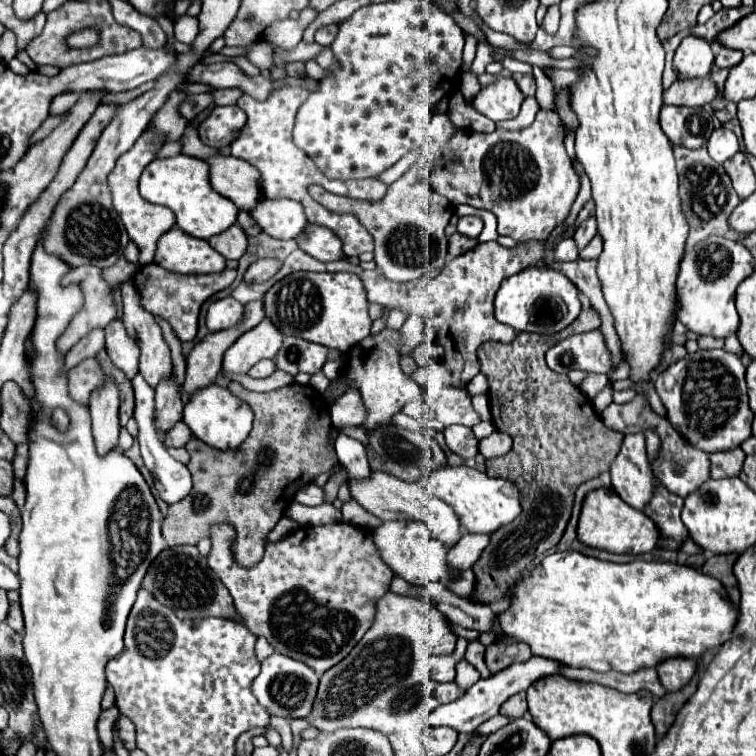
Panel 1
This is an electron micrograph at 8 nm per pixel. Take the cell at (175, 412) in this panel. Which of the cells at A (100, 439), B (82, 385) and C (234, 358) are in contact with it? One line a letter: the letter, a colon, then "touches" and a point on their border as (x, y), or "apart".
A: apart
B: apart
C: apart

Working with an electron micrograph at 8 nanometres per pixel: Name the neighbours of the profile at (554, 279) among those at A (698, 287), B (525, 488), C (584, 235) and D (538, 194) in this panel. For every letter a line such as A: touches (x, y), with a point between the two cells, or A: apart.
A: apart
B: touches (542, 334)
C: apart
D: apart

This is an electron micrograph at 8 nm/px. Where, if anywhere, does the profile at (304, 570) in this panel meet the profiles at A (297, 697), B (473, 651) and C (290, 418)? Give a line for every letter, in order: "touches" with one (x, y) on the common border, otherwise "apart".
A: touches (299, 660)
B: apart
C: touches (234, 541)

